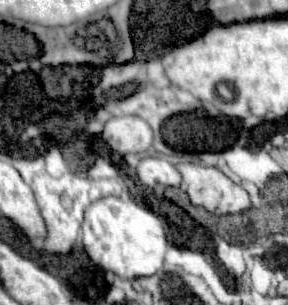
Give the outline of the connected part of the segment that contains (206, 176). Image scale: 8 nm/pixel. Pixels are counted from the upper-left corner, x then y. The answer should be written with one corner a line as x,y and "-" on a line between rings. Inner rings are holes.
178,164
176,168
182,174
184,188
194,206
202,206
216,216
236,214
250,208
248,192
218,168
202,164

